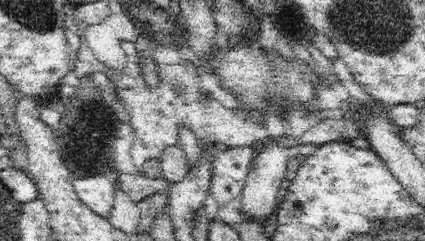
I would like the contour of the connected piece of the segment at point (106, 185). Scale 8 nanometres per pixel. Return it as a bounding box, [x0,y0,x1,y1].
[73,175,115,219]

